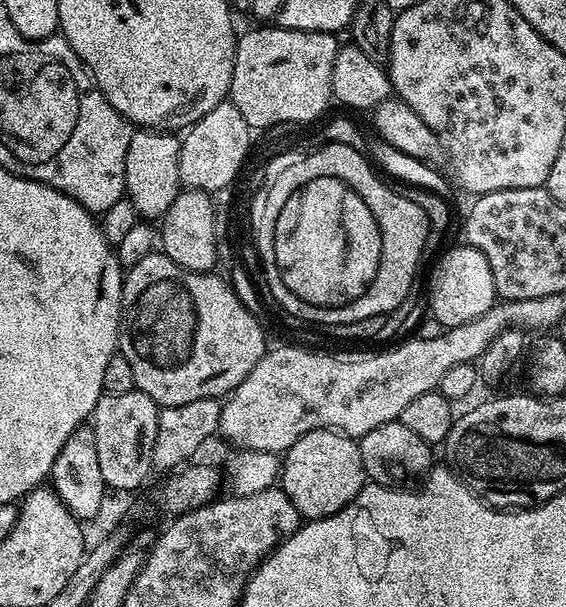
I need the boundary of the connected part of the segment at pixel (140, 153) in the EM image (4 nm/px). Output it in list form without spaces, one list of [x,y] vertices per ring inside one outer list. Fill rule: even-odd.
[[[133,131],[130,146],[126,150],[124,191],[126,199],[134,206],[137,217],[148,222],[159,221],[174,202],[174,198],[182,191],[178,174],[180,142],[181,137],[171,132]]]

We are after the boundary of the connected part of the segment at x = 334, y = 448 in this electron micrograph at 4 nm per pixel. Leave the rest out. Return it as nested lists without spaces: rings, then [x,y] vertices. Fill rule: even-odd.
[[[319,428],[298,438],[283,453],[278,484],[305,521],[338,514],[364,489],[365,483],[359,443],[342,432]]]

